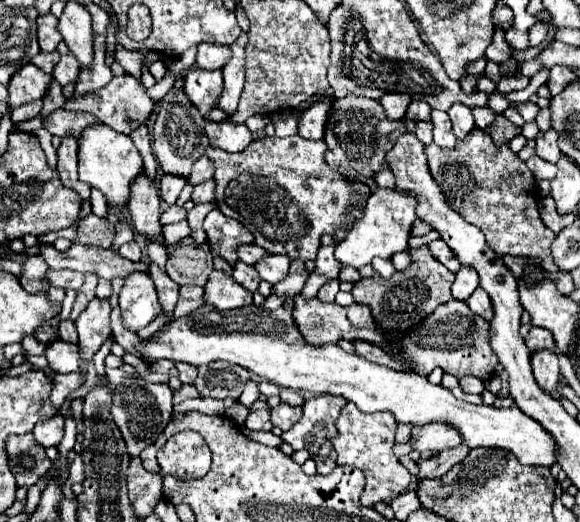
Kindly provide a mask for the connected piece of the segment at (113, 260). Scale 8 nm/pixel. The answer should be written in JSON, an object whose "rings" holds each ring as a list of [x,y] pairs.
{"rings":[[[74,242],[66,252],[60,252],[48,244],[42,244],[42,246],[38,244],[38,248],[48,268],[54,268],[54,270],[68,268],[78,272],[96,272],[98,276],[106,280],[112,280],[116,276],[128,276],[134,270],[148,272],[148,266],[144,262],[130,262],[110,248],[86,246],[78,242]]]}

